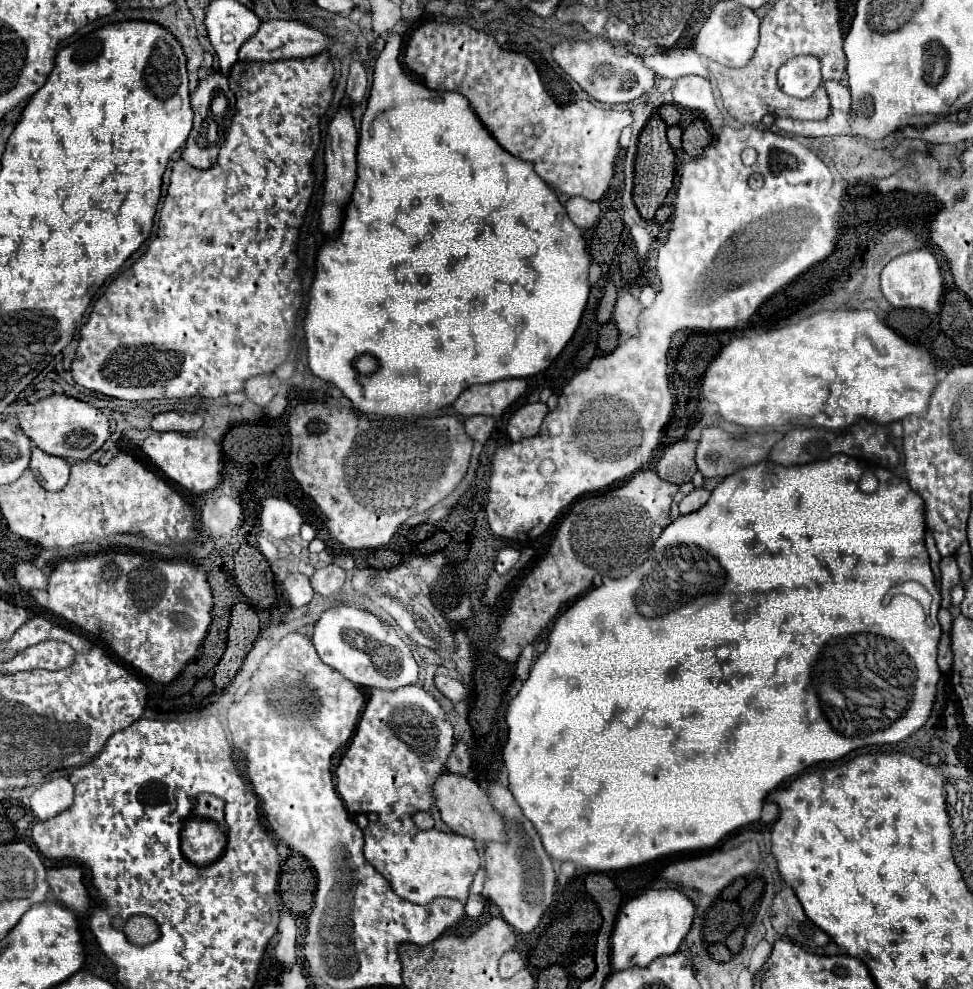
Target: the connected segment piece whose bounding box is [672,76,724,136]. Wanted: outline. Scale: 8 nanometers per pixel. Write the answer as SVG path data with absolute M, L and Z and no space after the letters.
M700 76L678 78L672 94L674 94L674 102L678 106L700 112L702 118L708 122L710 130L714 132L714 136L720 134L720 130L724 126L722 112L716 108L716 102L712 96L712 86L706 78L700 78Z

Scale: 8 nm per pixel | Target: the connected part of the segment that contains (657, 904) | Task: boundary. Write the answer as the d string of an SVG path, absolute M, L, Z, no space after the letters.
M648 890L626 902L616 918L610 936L610 966L614 972L630 966L644 968L652 960L678 952L682 940L690 932L696 908L680 890Z

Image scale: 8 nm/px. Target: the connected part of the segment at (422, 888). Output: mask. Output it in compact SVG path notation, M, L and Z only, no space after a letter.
M420 684L404 686L398 690L372 690L368 704L362 712L362 718L358 722L356 734L350 742L350 748L344 754L340 766L336 768L336 790L344 800L348 812L352 814L374 812L380 816L380 822L370 822L364 830L366 860L374 868L378 868L378 872L388 880L388 884L400 898L412 904L428 904L434 898L452 898L466 904L470 882L476 870L480 868L480 858L474 840L454 832L440 832L436 828L418 830L418 826L412 822L412 816L418 810L432 810L434 806L432 786L446 772L446 760L452 752L452 746L454 746L454 728L446 718L446 710Z

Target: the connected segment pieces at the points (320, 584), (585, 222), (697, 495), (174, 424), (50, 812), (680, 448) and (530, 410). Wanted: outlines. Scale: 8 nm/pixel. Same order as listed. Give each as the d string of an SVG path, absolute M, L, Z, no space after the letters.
M330 564L330 566L324 566L324 568L318 568L314 572L314 576L310 578L312 582L312 588L322 594L322 596L330 596L330 594L336 594L342 584L346 580L346 572L342 568L338 568L336 564Z
M574 196L566 202L566 212L570 216L570 220L580 226L580 228L590 228L600 220L600 204L598 202L590 202L582 196Z
M694 488L682 502L680 502L680 514L690 514L702 508L710 498L710 490L704 488Z
M168 412L158 414L152 420L152 428L158 432L196 432L200 430L204 420L198 414L188 412Z
M52 778L34 790L30 796L30 806L40 820L58 816L72 806L74 788L66 778Z
M678 440L672 446L668 446L664 456L656 464L658 476L668 482L674 482L674 484L692 480L694 472L698 470L696 462L694 462L696 446L698 446L698 442L692 442L692 440Z
M544 402L522 406L508 422L508 436L512 442L532 438L540 432L540 424L548 414L548 406Z

